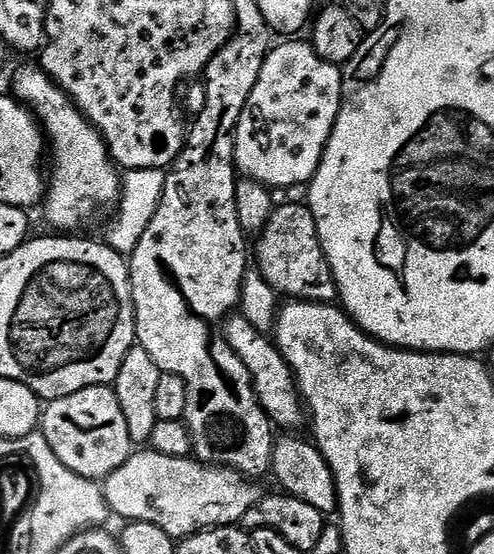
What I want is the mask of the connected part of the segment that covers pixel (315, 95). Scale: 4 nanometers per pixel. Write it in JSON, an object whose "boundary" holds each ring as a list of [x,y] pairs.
{"boundary":[[[289,38],[284,42],[278,43],[267,54],[267,58],[263,62],[263,70],[259,70],[259,82],[255,82],[255,90],[251,90],[251,98],[247,98],[247,106],[243,106],[243,114],[237,123],[237,135],[233,145],[233,158],[237,166],[237,171],[242,177],[250,180],[258,180],[259,183],[265,185],[270,190],[278,190],[277,188],[293,188],[296,184],[302,186],[308,185],[312,181],[313,175],[319,170],[321,159],[325,153],[327,142],[333,133],[333,127],[337,121],[337,115],[341,109],[341,74],[342,69],[338,65],[327,62],[323,58],[319,58],[319,54],[313,49],[312,43],[305,44],[301,38]]]}

